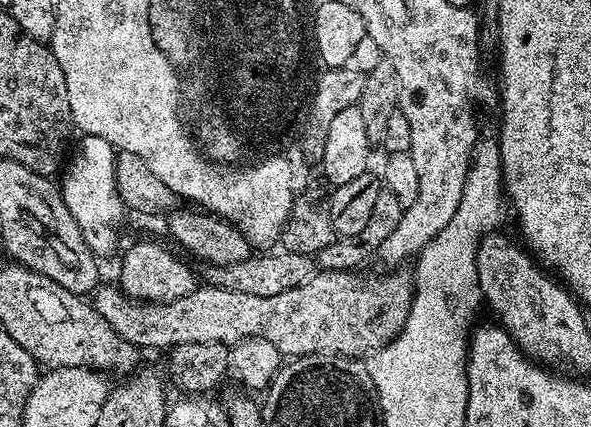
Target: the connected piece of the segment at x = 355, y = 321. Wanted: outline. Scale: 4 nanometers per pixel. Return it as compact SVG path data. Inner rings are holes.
M394 268L382 272L386 274L362 274L353 270L323 270L311 274L304 284L288 288L288 292L263 298L202 284L188 292L188 296L171 302L139 302L137 298L129 298L117 285L102 284L92 294L92 305L112 328L116 328L121 338L143 351L166 352L180 344L197 342L219 342L229 348L245 338L263 338L291 359L303 358L305 354L342 354L345 358L362 360L393 342L406 326L414 299L414 284L411 275L404 271Z

